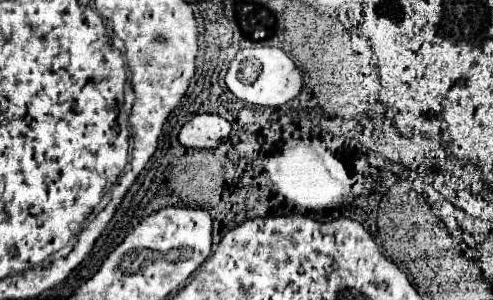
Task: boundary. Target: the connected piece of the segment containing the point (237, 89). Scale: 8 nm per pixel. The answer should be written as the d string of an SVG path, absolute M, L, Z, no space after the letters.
M261 46L261 48L245 48L237 52L225 74L225 84L239 100L259 106L283 106L299 94L303 86L303 78L301 78L301 70L293 64L293 60L283 50L273 46Z

